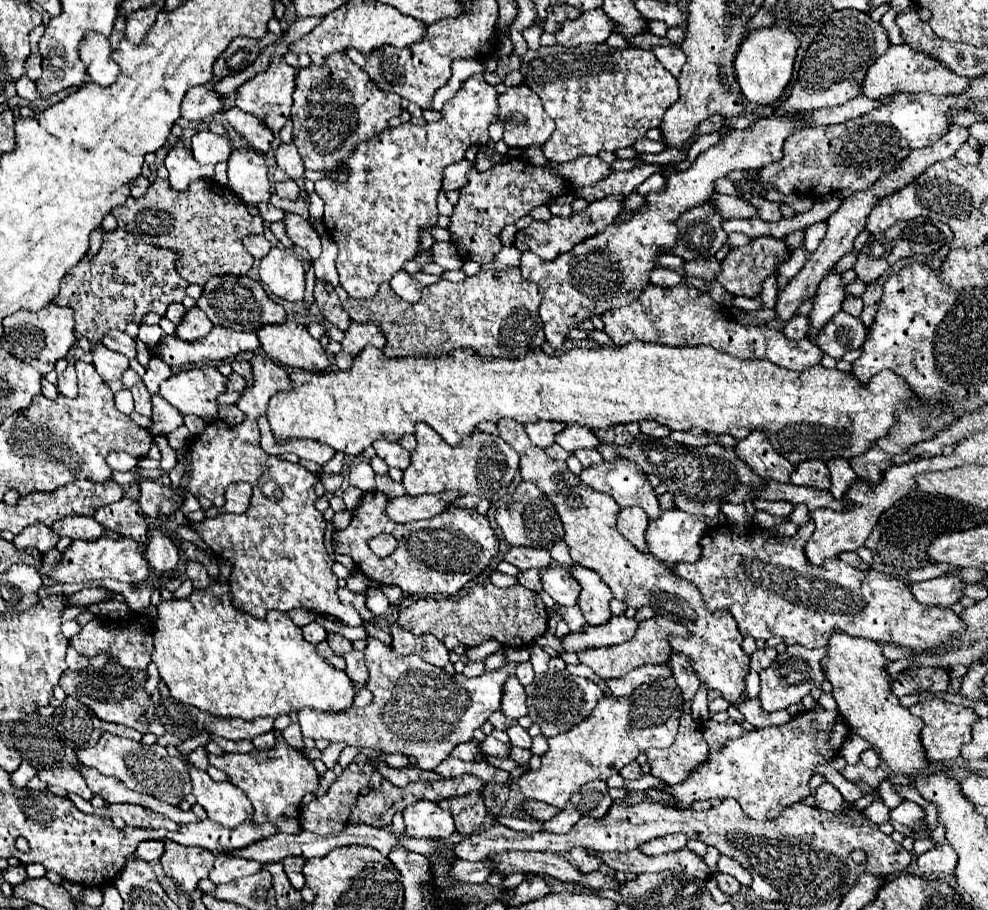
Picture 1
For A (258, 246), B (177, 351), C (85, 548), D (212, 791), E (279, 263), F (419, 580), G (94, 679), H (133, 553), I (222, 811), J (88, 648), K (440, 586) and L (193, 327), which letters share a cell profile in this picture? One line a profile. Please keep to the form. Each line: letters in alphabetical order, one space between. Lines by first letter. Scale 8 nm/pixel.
A
B
C H
D I
E
F K
G
J
L

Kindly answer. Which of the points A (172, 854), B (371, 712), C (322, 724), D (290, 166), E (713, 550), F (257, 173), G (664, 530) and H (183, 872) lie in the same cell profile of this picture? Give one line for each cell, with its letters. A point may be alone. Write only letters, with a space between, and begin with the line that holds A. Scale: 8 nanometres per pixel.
A H
B C
D
E
F
G

